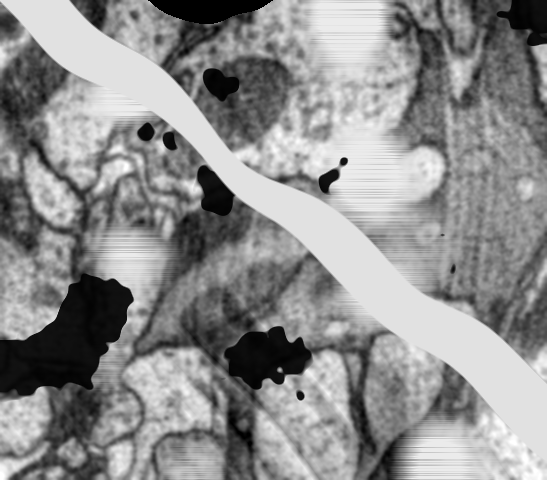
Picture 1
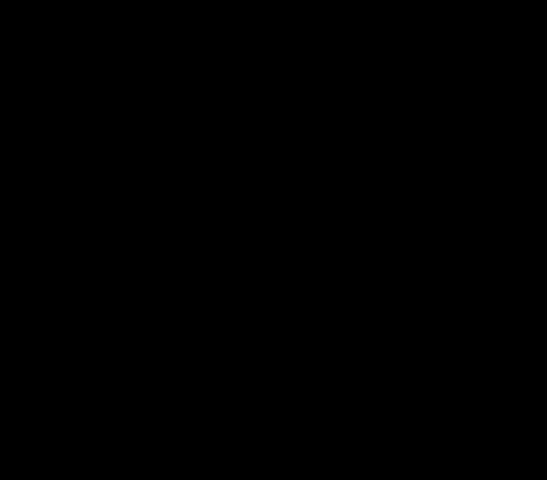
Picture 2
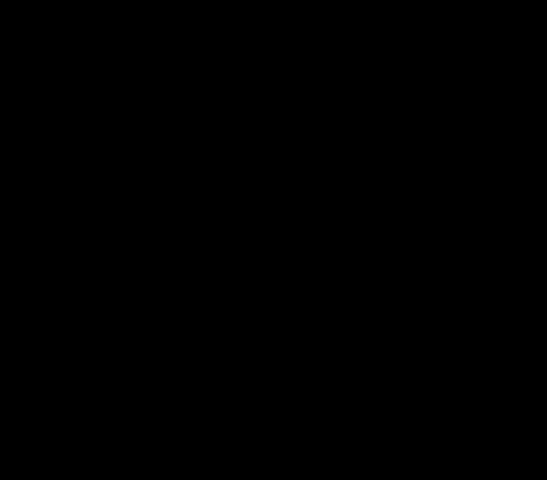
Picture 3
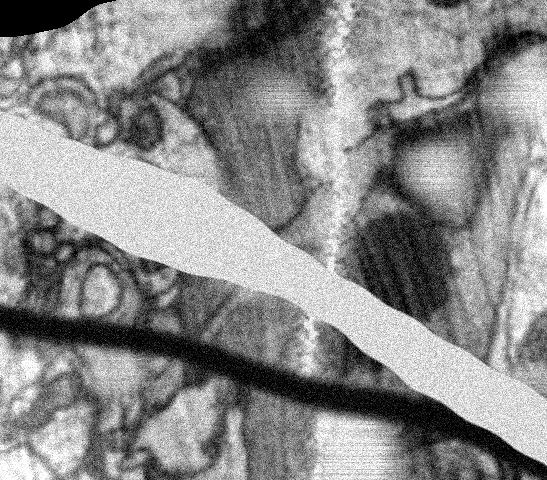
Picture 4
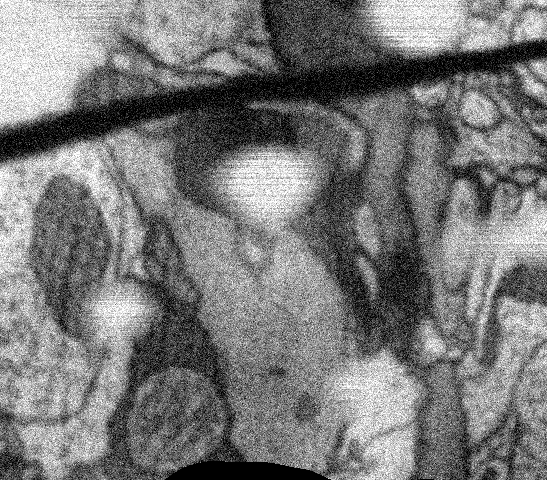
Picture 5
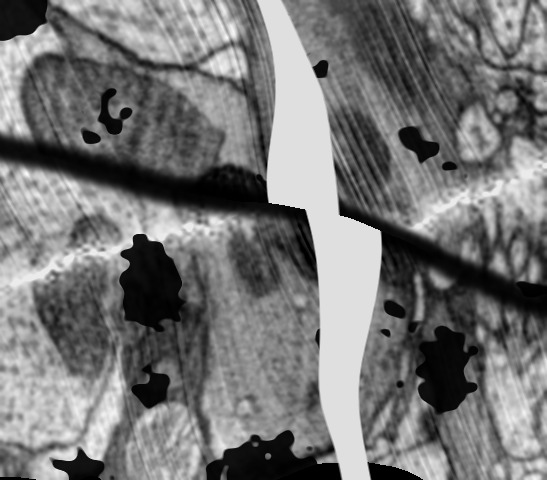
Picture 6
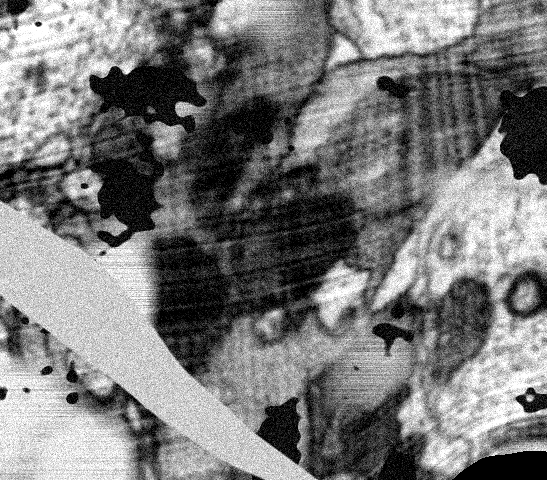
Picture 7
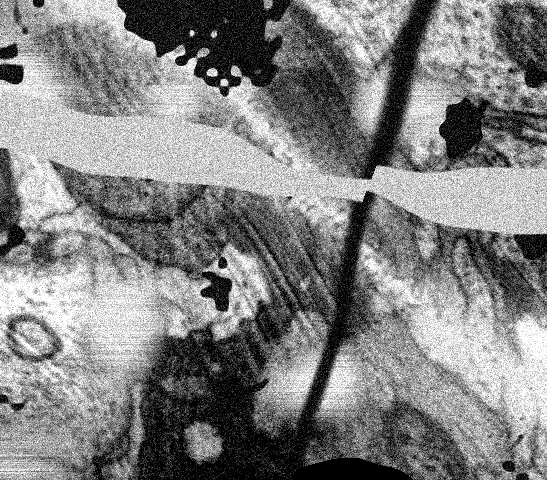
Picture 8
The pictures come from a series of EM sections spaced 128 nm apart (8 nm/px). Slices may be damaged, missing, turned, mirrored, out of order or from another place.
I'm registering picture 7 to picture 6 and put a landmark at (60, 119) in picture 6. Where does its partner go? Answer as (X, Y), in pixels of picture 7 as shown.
(463, 115)

